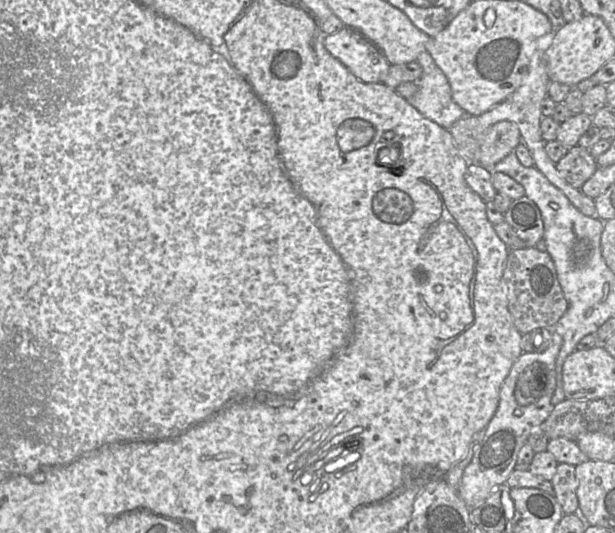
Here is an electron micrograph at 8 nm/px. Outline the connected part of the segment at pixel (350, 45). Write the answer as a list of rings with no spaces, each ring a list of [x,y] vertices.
[[[344,27],[324,38],[327,51],[341,61],[359,80],[383,83],[390,67],[384,54],[358,30]]]

